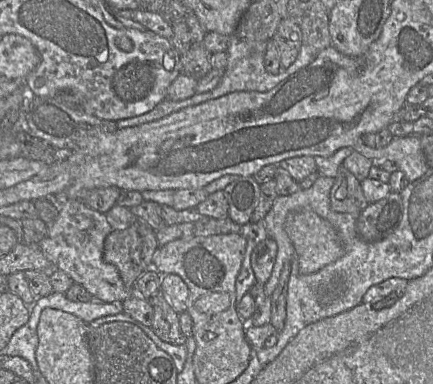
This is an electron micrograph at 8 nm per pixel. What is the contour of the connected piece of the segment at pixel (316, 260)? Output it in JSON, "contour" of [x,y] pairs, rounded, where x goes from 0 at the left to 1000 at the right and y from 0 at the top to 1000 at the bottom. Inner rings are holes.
{"contour":[[[686,547],[658,576],[697,716],[734,708],[794,664],[790,630],[767,583],[721,547]]]}

